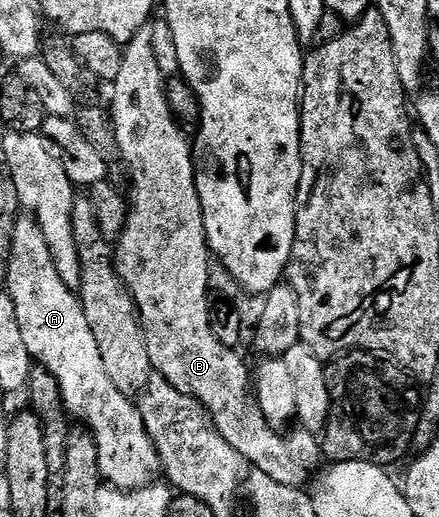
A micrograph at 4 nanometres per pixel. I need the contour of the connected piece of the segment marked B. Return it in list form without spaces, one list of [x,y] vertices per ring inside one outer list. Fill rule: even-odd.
[[[150,27],[137,30],[135,37],[125,45],[121,70],[112,88],[115,89],[111,92],[109,103],[111,124],[115,128],[122,163],[131,167],[127,221],[113,248],[115,272],[123,279],[139,307],[139,321],[147,336],[151,367],[170,384],[177,386],[181,394],[189,394],[205,406],[207,413],[215,420],[215,429],[225,438],[225,442],[229,442],[229,446],[233,446],[233,450],[237,450],[237,454],[247,459],[254,471],[263,472],[273,478],[273,482],[281,482],[281,486],[303,488],[310,485],[321,468],[320,441],[306,430],[284,434],[271,428],[253,399],[253,376],[251,372],[247,373],[246,362],[238,356],[240,353],[236,349],[226,348],[217,342],[213,334],[212,297],[207,296],[213,257],[207,246],[201,198],[195,185],[193,144],[190,139],[187,141],[183,133],[186,131],[169,110],[165,77],[161,66],[157,66],[155,34]]]

